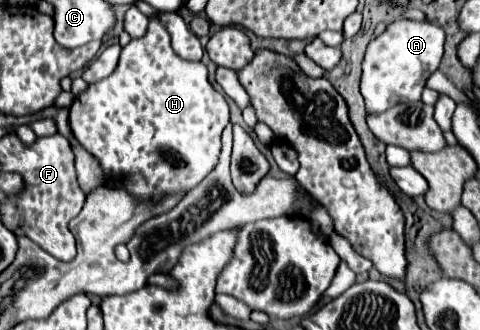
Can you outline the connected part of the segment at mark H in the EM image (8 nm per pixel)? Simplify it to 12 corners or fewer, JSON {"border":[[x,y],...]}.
{"border":[[150,20],[70,106],[150,204],[216,168],[228,102]]}

